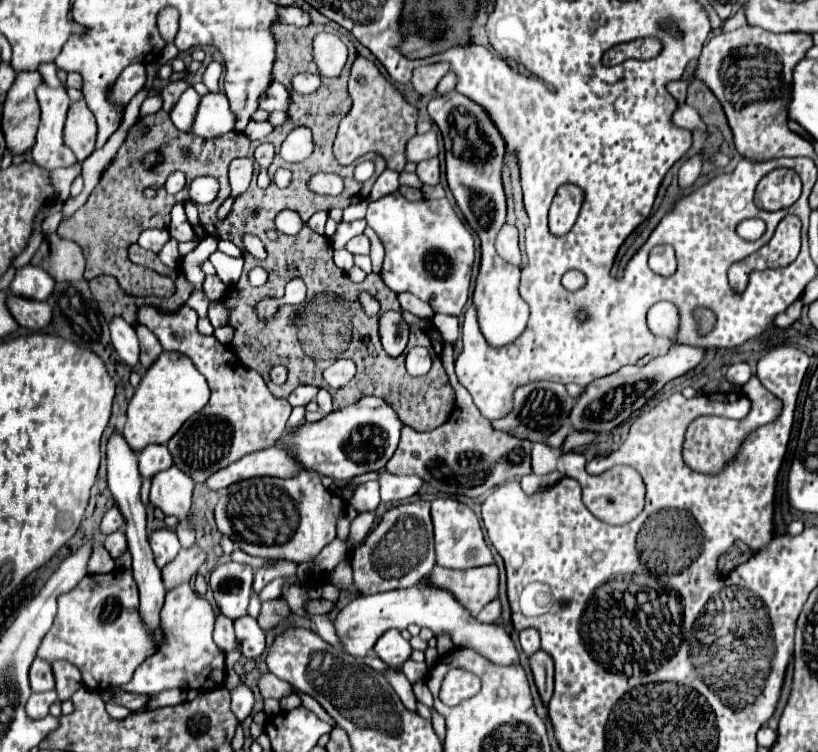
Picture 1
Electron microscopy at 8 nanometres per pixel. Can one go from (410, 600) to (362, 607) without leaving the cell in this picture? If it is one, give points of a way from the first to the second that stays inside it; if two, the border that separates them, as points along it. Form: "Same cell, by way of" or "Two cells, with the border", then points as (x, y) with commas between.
Same cell, by way of (404, 606), (385, 604)

